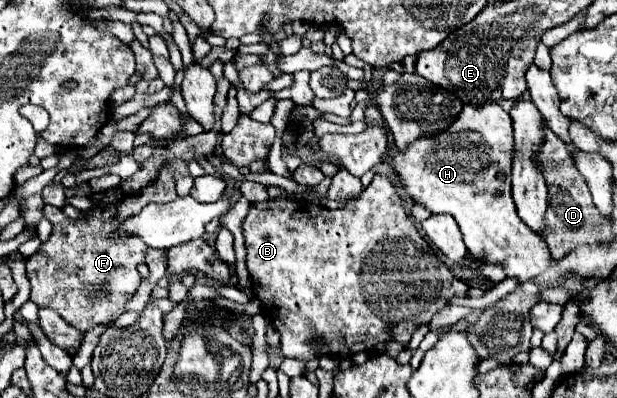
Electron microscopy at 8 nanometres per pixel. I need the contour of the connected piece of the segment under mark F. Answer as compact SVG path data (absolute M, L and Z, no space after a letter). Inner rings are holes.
M163 147L155 149L153 157L141 165L141 171L125 179L121 187L111 191L103 201L89 209L89 219L85 221L73 221L61 209L51 205L45 205L43 209L43 215L53 225L53 233L39 247L39 251L27 259L31 301L37 303L39 308L47 305L59 310L59 315L79 331L89 331L103 321L119 317L125 303L141 285L137 265L145 261L147 245L143 245L139 237L131 237L131 241L119 241L119 245L115 245L113 241L107 241L111 229L115 229L123 217L137 213L145 203L177 199L173 173L181 171L187 175L187 165L181 159L165 159Z

